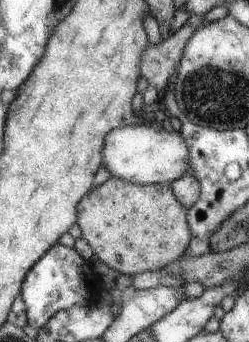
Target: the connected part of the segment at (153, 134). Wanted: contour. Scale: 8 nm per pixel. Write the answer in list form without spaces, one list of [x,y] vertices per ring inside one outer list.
[[[144,122],[137,125],[127,125],[115,129],[105,140],[105,148],[102,150],[102,164],[111,172],[113,177],[123,179],[138,185],[155,183],[172,183],[179,180],[187,171],[189,166],[189,146],[181,132],[173,130],[172,132],[155,130],[150,124]]]

